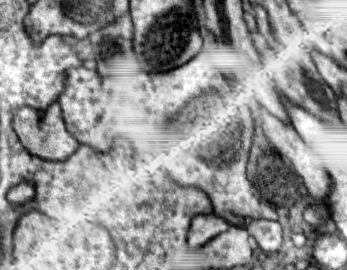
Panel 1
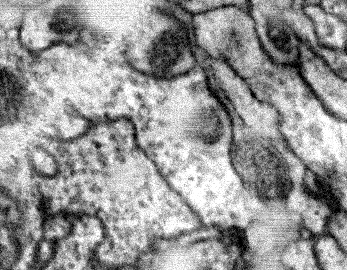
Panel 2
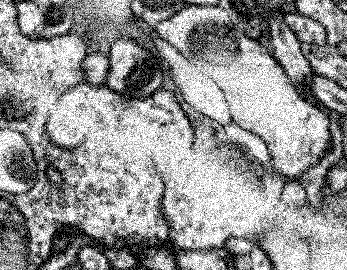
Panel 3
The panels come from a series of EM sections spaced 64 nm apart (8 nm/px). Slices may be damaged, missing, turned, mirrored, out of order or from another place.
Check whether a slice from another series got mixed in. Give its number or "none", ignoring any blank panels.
none

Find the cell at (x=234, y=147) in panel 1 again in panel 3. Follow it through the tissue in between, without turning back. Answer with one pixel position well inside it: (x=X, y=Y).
(x=205, y=210)

